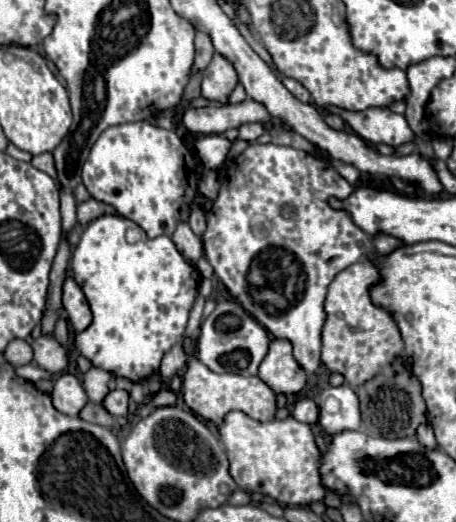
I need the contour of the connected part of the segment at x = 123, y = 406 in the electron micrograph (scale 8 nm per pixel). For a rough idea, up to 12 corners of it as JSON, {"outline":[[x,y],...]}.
{"outline":[[111,390],[103,406],[113,416],[127,416],[129,392]]}

